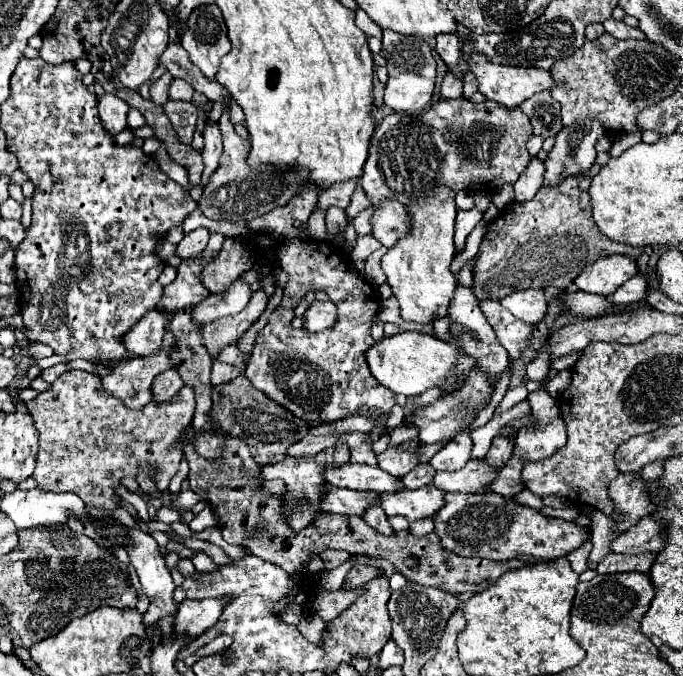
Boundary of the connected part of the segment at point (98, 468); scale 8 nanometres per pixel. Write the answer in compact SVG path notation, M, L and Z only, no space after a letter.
M67 371L27 405L39 431L35 481L45 491L77 493L87 505L107 511L121 509L117 489L127 475L145 471L157 491L169 487L183 459L185 429L195 415L195 395L185 385L169 403L151 401L141 411L129 411L119 399L105 393L101 377L87 371Z

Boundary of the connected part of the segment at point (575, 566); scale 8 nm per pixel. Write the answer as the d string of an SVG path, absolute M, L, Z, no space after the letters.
M591 540L586 541L581 547L577 548L575 551L572 551L567 555L567 559L571 564L571 568L577 574L583 573L588 569L587 567L587 559L590 555L592 549Z

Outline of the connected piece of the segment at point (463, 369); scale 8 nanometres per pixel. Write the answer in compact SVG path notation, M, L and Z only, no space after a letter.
M401 331L395 337L383 335L381 341L375 341L365 351L365 359L373 377L381 385L391 389L393 393L403 395L419 395L435 385L441 387L445 393L453 393L461 389L465 373L469 373L469 367L473 367L473 359L457 353L455 345L417 331Z

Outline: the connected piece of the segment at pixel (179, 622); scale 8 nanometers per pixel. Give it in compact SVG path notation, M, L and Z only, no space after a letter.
M201 599L201 601L183 601L173 625L181 627L181 631L189 631L189 635L201 635L221 615L221 599Z

